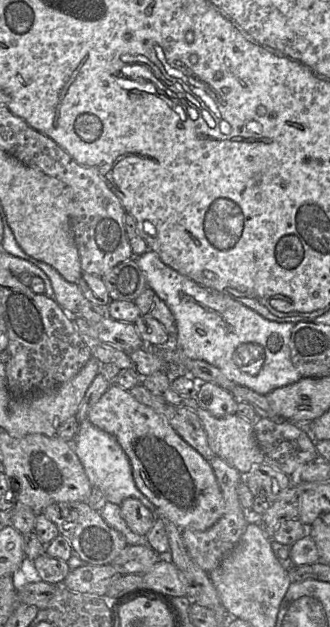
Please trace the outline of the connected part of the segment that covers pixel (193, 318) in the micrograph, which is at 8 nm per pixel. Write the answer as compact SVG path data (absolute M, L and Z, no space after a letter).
M152 250L134 258L145 275L147 287L153 290L172 312L176 322L177 334L171 342L186 357L206 361L217 367L229 380L261 395L267 395L277 388L293 384L302 378L291 360L289 346L295 324L265 319L230 297L204 288L164 264L158 254Z

